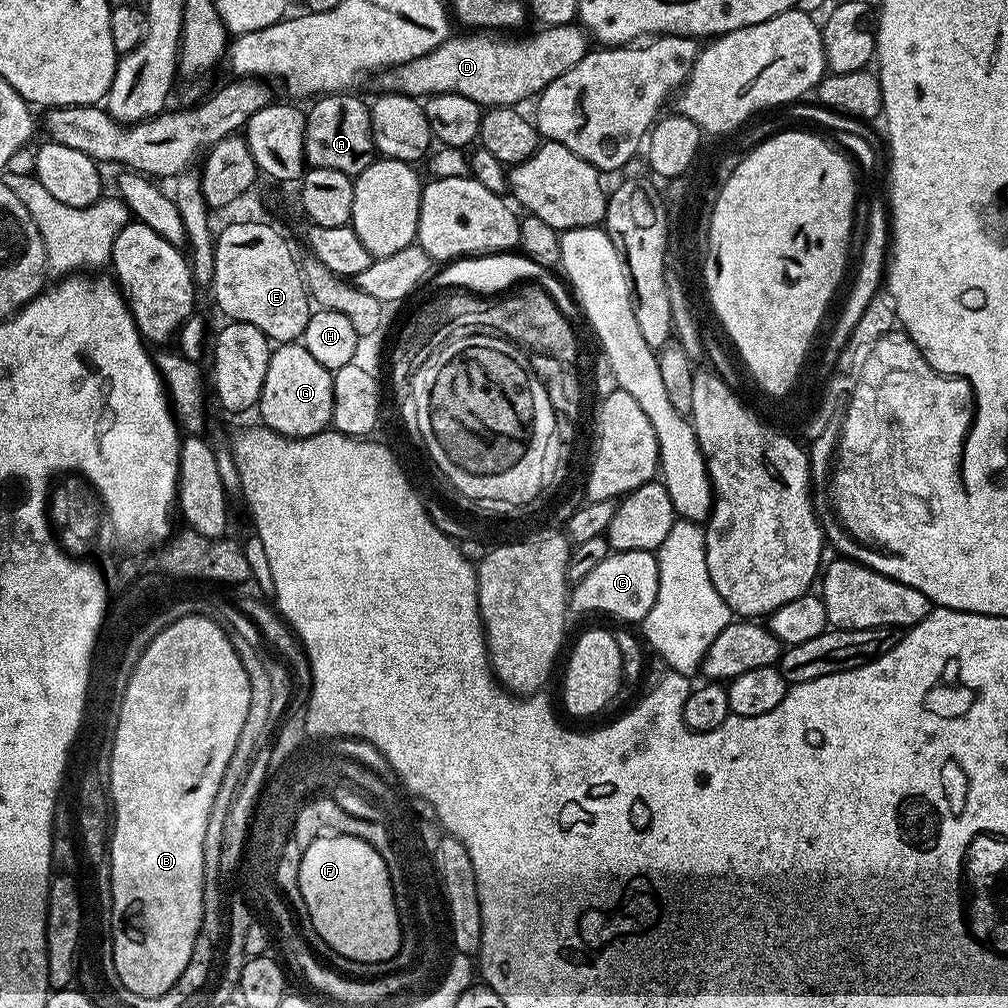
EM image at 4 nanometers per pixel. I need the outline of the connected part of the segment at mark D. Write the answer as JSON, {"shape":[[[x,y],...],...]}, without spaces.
{"shape":[[[575,23],[554,24],[539,30],[521,40],[499,40],[496,34],[449,35],[425,56],[379,73],[381,89],[417,98],[453,92],[478,102],[485,109],[520,106],[523,100],[531,101],[543,92],[554,78],[578,66],[590,51],[589,37]]]}

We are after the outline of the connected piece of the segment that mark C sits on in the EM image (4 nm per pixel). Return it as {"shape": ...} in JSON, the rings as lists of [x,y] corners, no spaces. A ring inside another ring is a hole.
{"shape":[[[646,550],[612,552],[570,588],[570,604],[575,611],[577,608],[580,612],[605,612],[620,620],[636,622],[644,621],[646,614],[650,614],[654,598],[658,598],[658,562],[655,552]]]}

